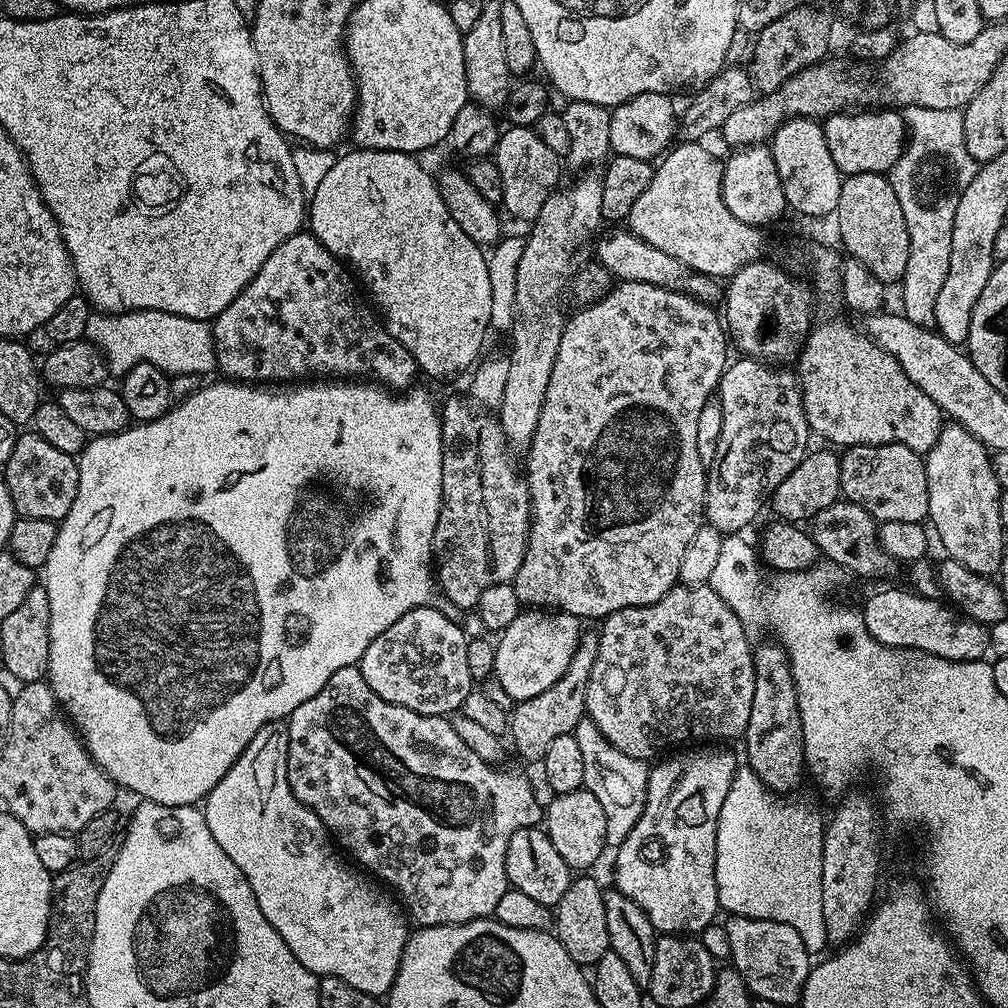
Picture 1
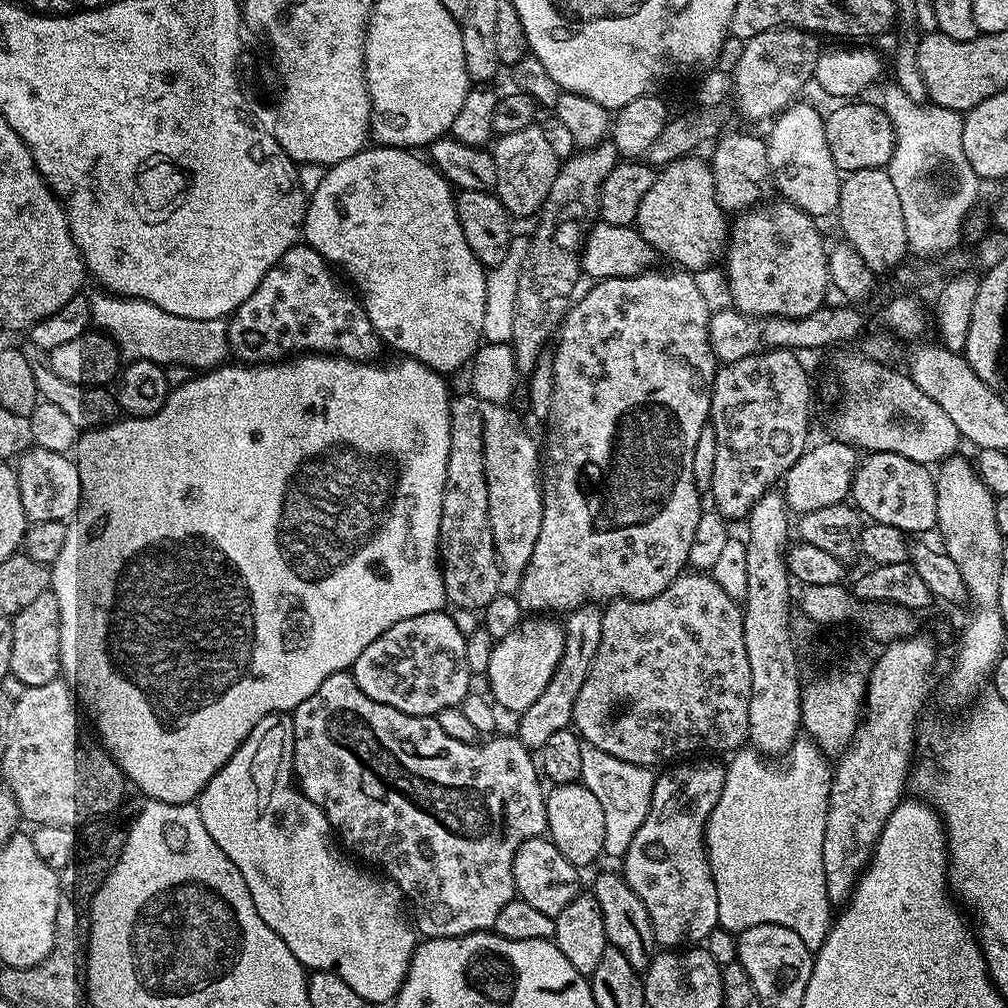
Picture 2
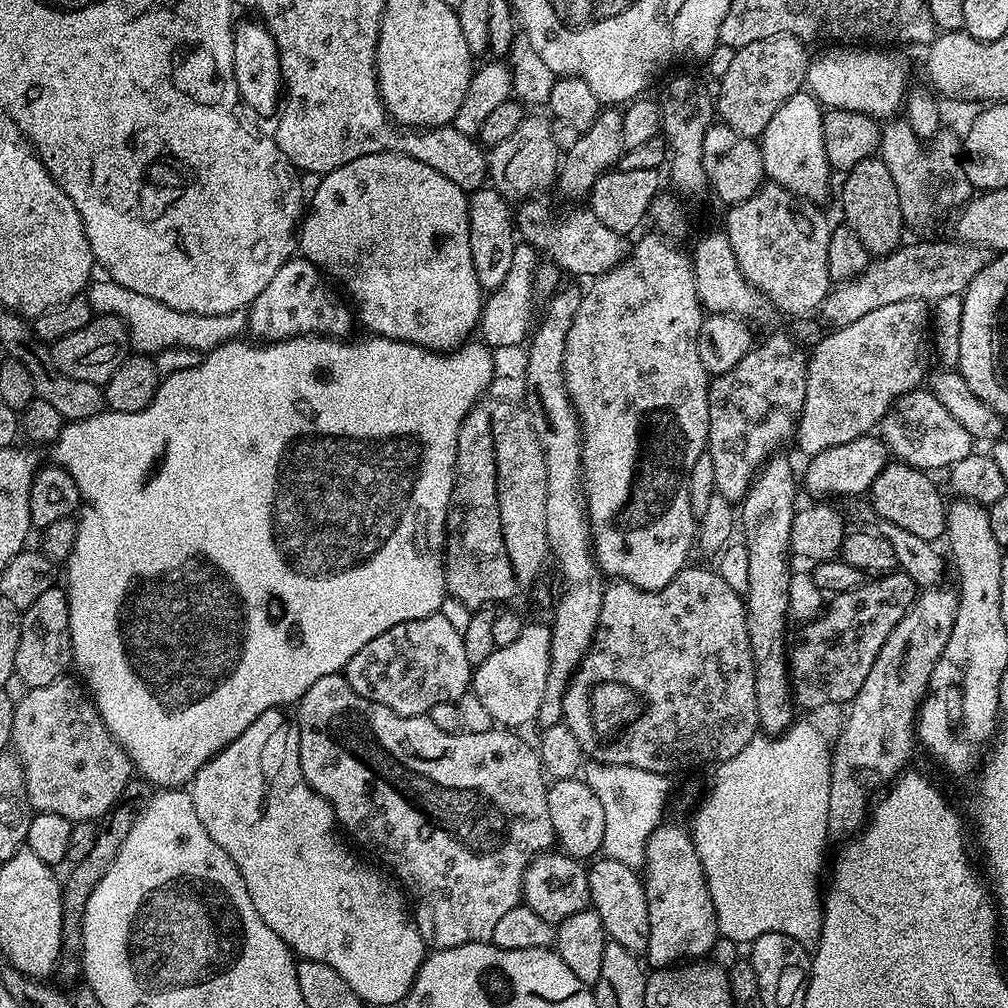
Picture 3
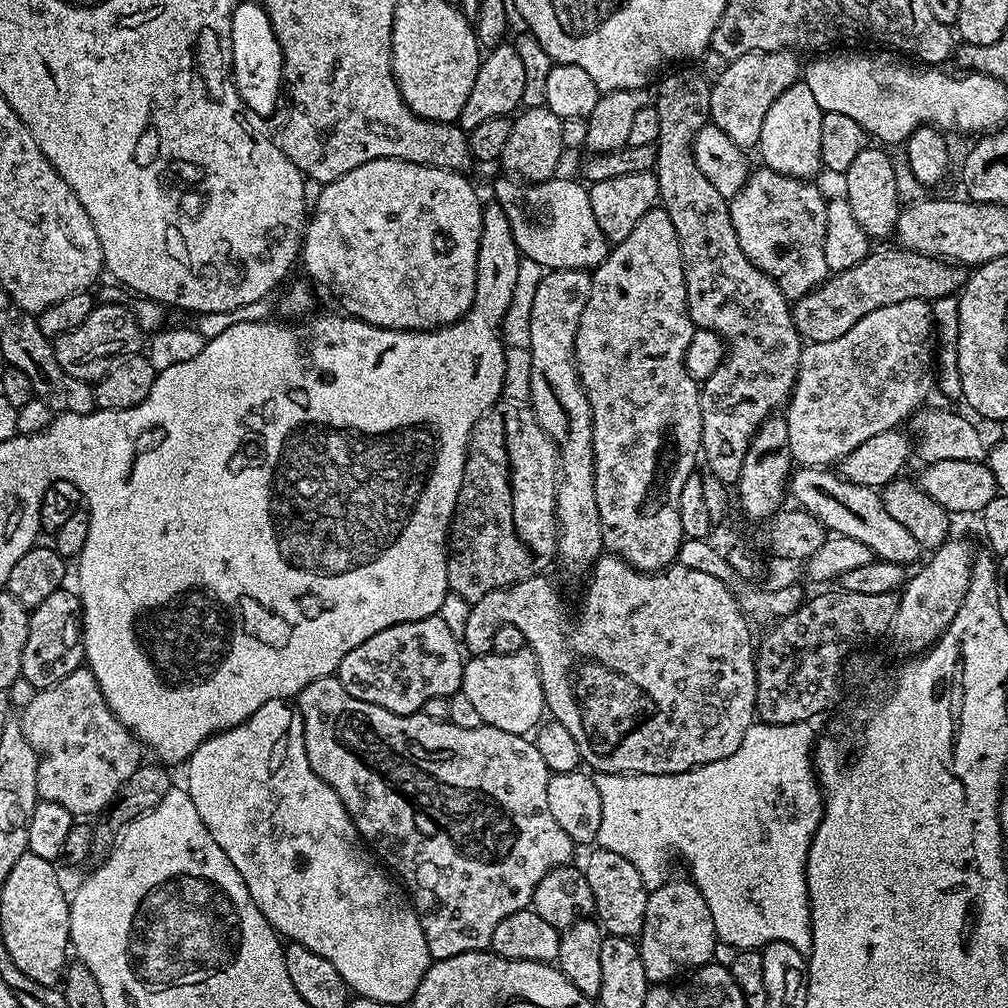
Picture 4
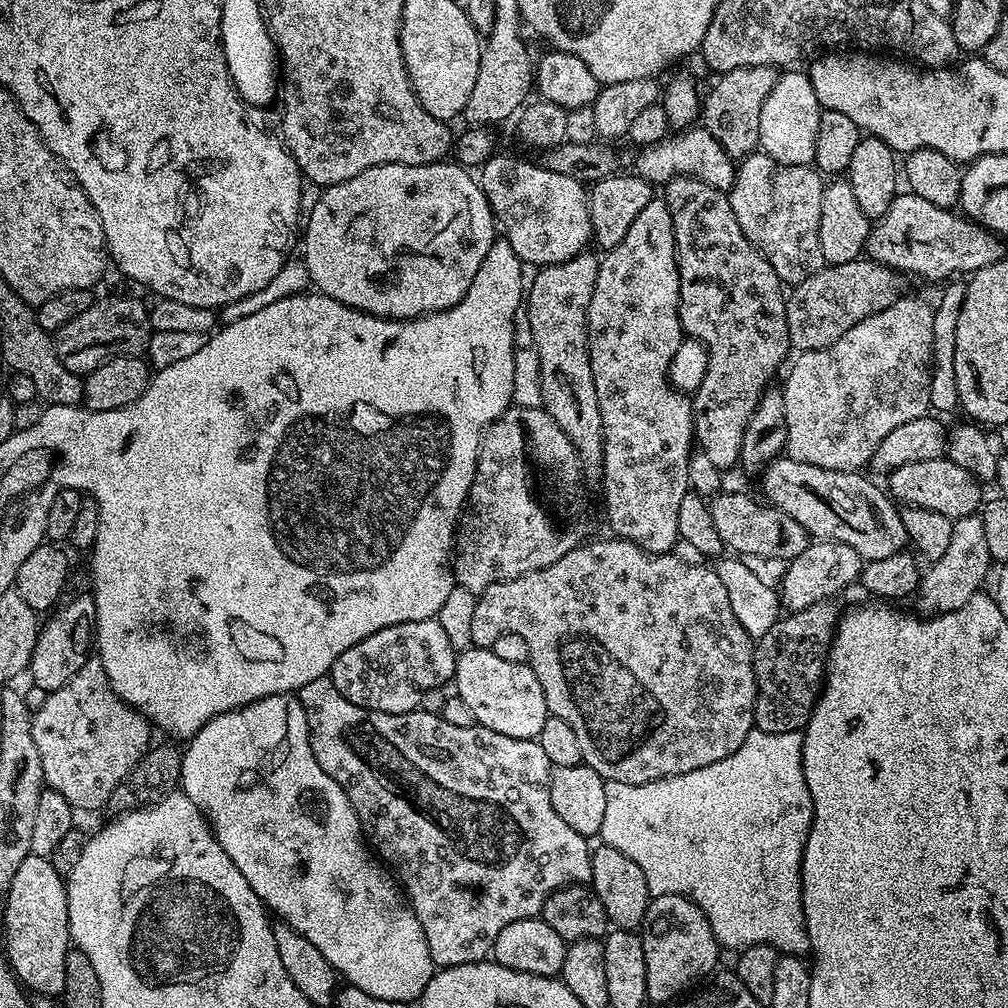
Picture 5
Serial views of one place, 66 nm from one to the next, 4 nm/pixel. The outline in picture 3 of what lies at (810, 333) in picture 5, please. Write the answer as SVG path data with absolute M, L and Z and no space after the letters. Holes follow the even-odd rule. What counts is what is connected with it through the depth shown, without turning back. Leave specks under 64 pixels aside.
M928 240L925 244L908 244L875 257L868 267L852 279L837 283L821 302L818 312L833 329L844 328L850 322L858 322L862 314L870 314L870 310L878 310L878 306L890 306L890 302L903 302L907 299L918 299L935 302L950 295L960 296L968 289L968 284L994 258L991 248L981 248L979 244L966 244L948 240Z

